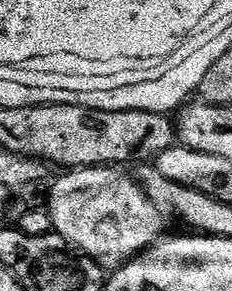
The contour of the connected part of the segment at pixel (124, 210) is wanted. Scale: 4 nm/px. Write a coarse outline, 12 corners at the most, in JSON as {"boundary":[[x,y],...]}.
{"boundary":[[71,168],[49,186],[54,233],[118,268],[164,237],[132,175]]}

